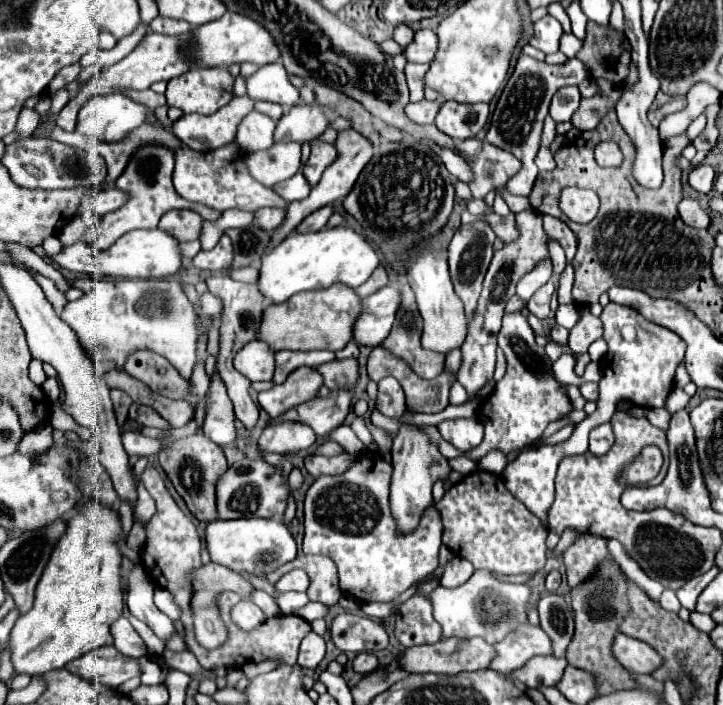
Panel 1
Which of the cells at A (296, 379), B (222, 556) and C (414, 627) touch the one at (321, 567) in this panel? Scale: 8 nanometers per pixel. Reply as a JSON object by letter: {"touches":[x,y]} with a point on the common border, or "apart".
{"A":"apart","B":{"touches":[280,566]},"C":"apart"}

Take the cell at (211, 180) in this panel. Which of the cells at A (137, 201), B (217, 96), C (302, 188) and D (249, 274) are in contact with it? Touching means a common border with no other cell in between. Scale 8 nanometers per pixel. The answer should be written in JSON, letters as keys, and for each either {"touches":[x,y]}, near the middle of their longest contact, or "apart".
{"A":{"touches":[184,197]},"B":"apart","C":{"touches":[280,196]},"D":"apart"}

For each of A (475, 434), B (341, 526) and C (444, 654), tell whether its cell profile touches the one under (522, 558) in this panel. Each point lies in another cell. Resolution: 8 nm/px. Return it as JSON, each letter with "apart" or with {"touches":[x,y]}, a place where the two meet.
{"A":"apart","B":{"touches":[440,521]},"C":"apart"}

